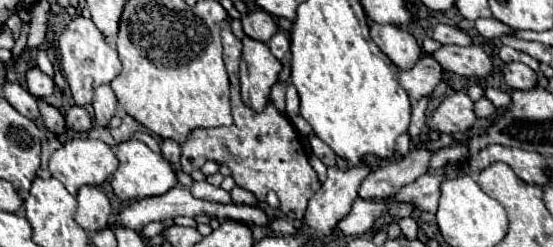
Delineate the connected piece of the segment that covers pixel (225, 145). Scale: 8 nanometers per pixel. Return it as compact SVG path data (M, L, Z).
M229 21L221 25L223 37L223 59L231 79L231 109L233 109L233 125L231 127L215 127L215 129L195 129L189 139L185 141L183 157L187 165L197 165L197 157L215 159L219 163L229 165L231 177L235 179L237 187L251 191L259 203L265 201L269 189L279 195L283 203L283 213L289 219L303 219L307 211L307 201L315 195L321 187L315 169L309 165L309 159L297 139L297 131L293 129L291 121L285 119L271 103L263 113L255 113L253 109L245 107L239 95L239 57L241 57L241 41L231 33Z

